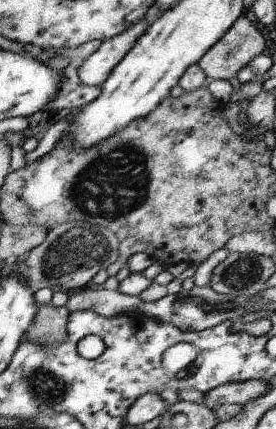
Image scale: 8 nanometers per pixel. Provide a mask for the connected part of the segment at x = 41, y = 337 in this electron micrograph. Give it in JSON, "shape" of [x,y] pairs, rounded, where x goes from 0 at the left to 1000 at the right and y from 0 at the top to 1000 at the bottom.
{"shape":[[[134,709],[134,734],[120,739],[120,758],[105,758],[87,788],[98,795],[127,795],[134,804],[163,800],[207,800],[236,790],[250,720],[239,713],[196,716]]]}

